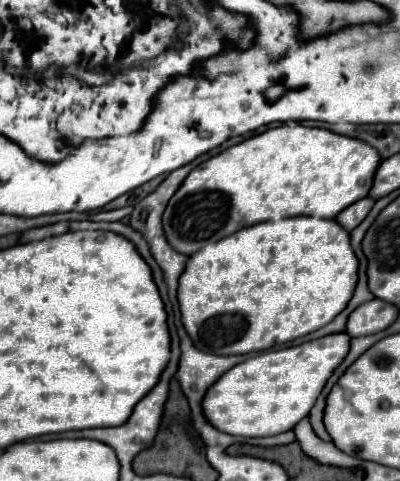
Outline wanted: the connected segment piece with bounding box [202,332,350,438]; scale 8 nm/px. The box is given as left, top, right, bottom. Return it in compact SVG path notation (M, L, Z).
M342 332L248 358L210 386L202 398L204 418L210 426L230 436L262 438L288 432L298 420L308 416L326 380L346 356L348 346L350 338Z

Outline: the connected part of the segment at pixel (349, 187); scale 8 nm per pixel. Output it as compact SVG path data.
M296 122L282 124L230 146L194 168L170 198L162 214L162 228L168 244L176 252L192 256L208 242L218 242L244 226L260 224L266 220L280 220L290 216L336 218L338 212L368 194L378 164L378 152L374 152L374 148L362 140L340 136L324 128L300 126Z

